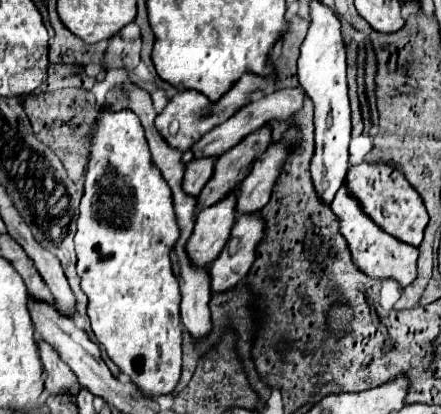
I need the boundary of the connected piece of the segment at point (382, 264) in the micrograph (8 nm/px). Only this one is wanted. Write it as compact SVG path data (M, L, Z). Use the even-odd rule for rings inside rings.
M345 185L337 191L331 207L333 207L335 217L341 221L339 229L341 229L341 235L345 237L345 241L349 245L349 251L351 251L351 257L353 257L353 263L357 265L357 269L361 269L363 273L367 273L373 279L393 279L401 287L407 287L415 281L415 277L417 277L417 255L419 255L417 249L407 245L407 243L397 241L395 237L387 235L377 225L373 225L373 221L361 211L357 199L347 195Z

